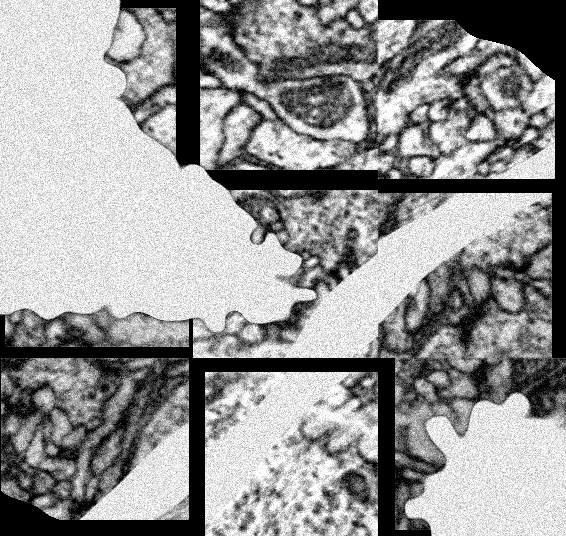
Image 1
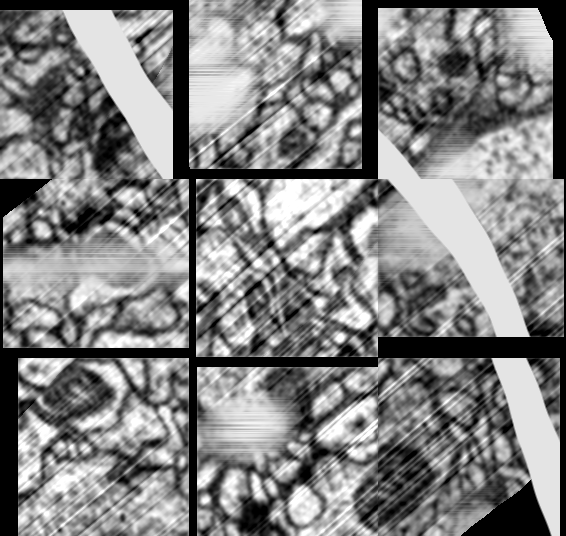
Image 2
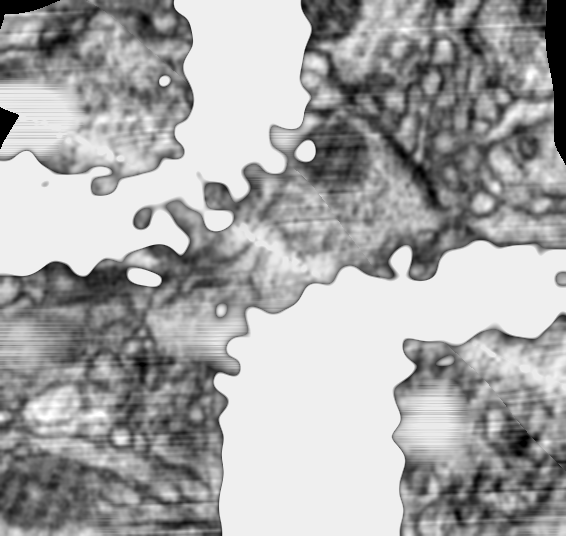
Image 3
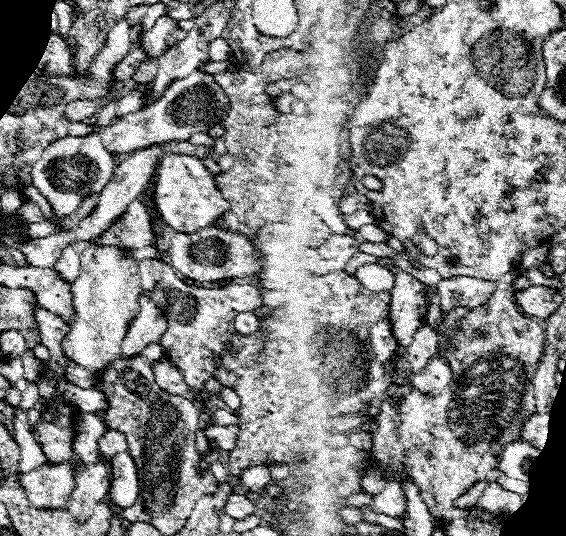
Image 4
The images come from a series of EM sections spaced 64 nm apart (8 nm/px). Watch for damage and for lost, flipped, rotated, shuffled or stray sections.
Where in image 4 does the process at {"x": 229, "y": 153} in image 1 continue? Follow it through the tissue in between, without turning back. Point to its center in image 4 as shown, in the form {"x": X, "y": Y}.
{"x": 147, "y": 327}

